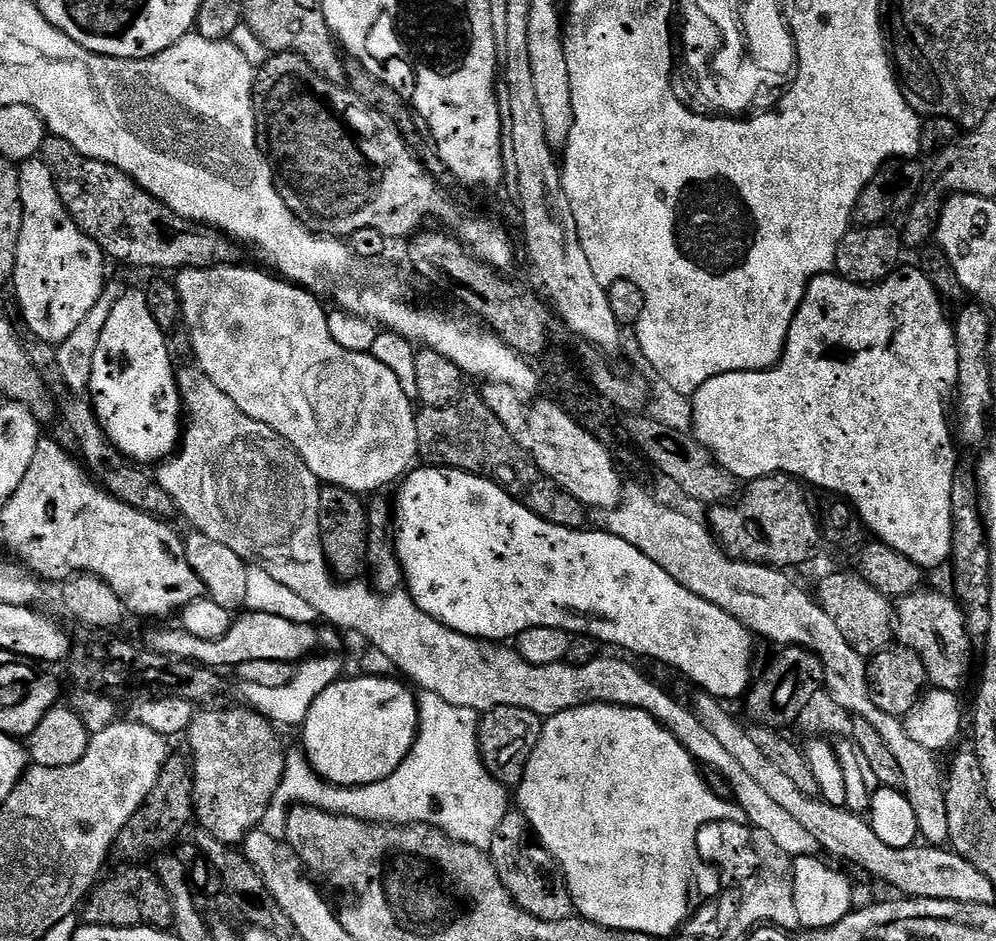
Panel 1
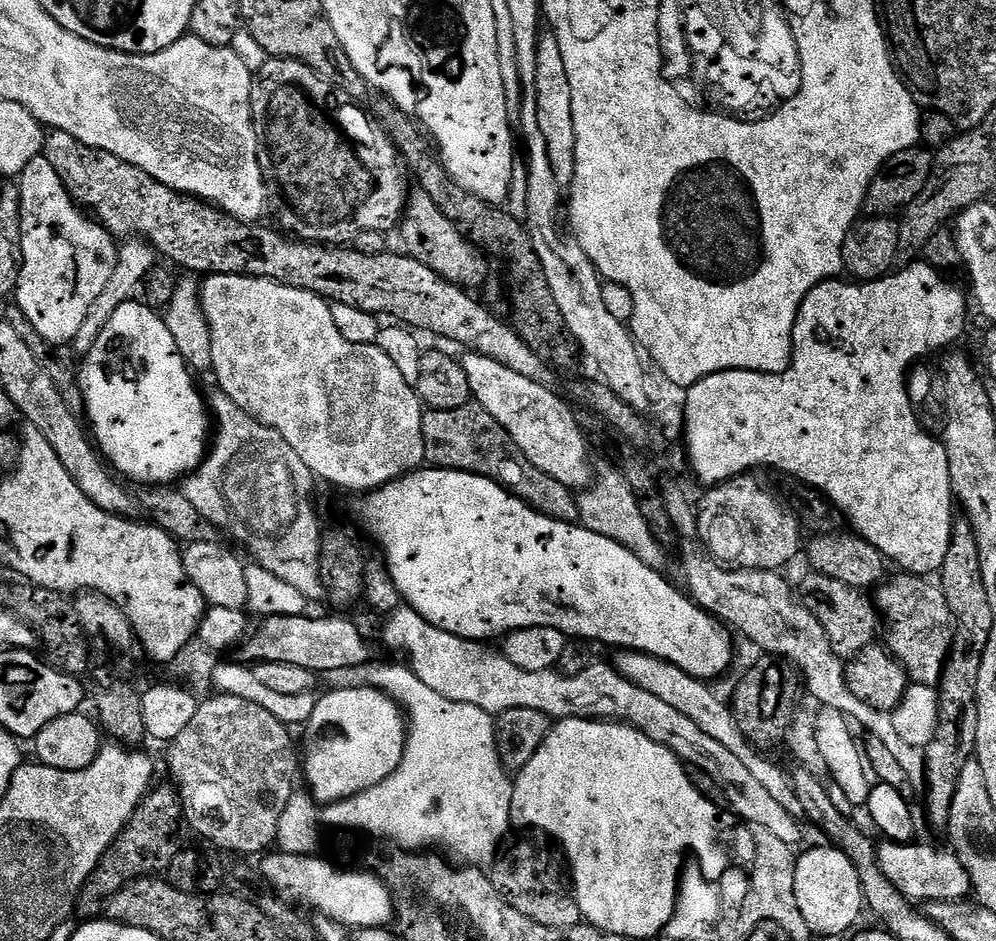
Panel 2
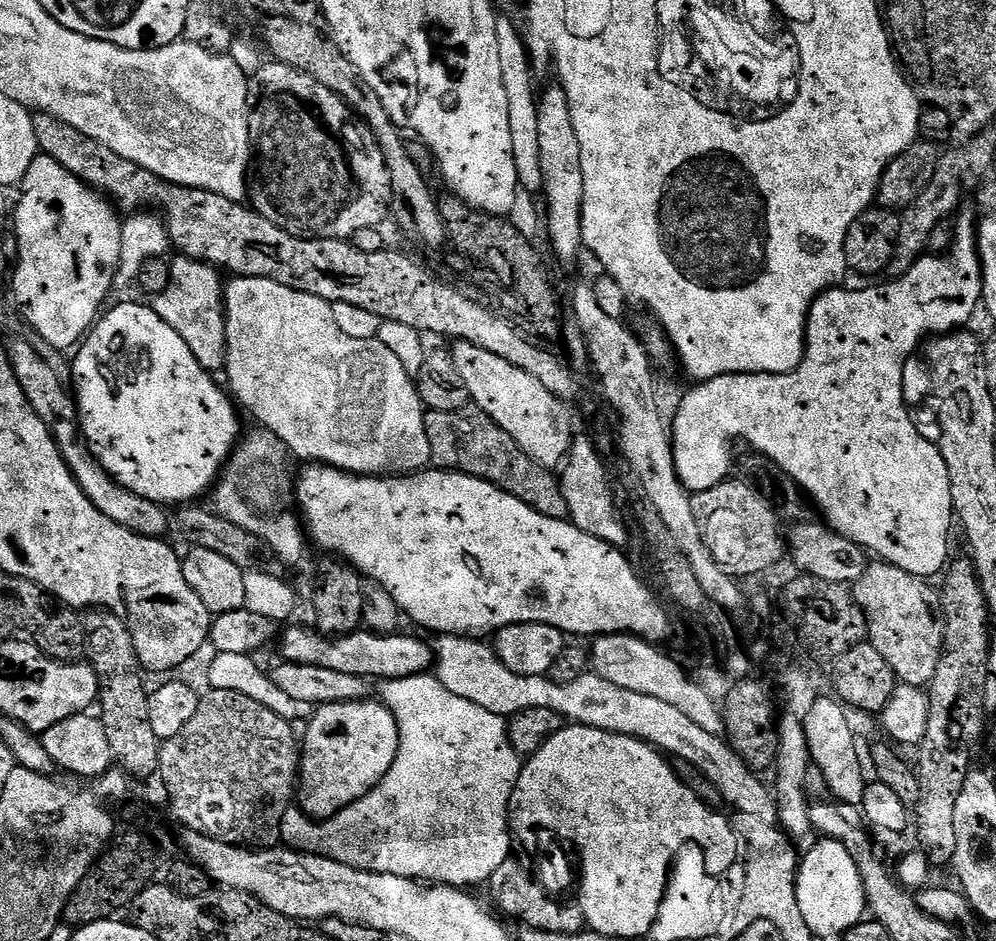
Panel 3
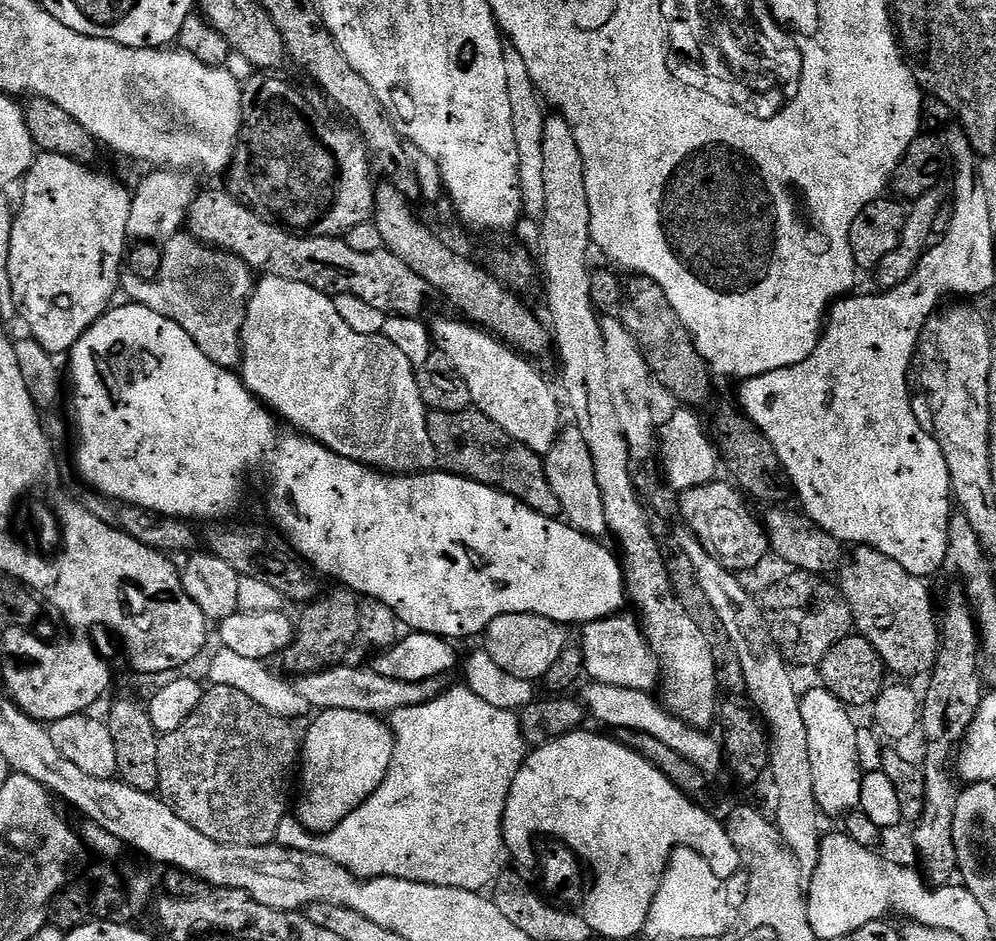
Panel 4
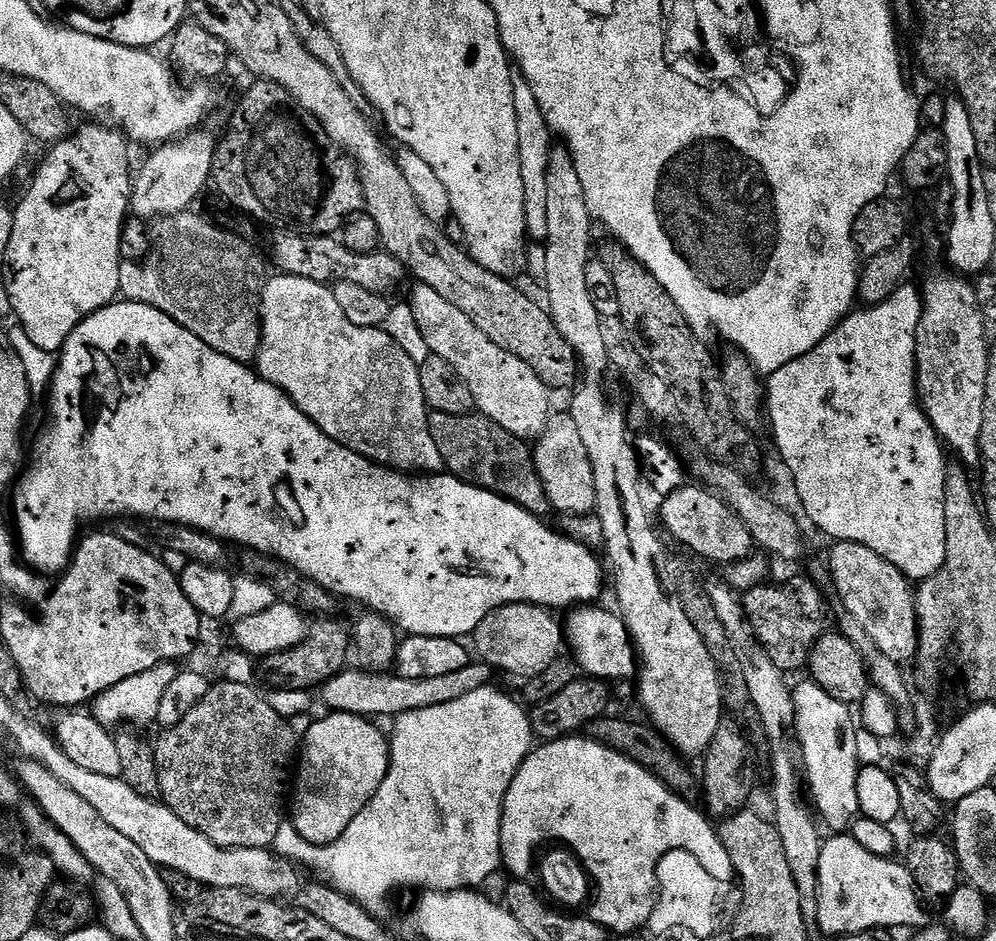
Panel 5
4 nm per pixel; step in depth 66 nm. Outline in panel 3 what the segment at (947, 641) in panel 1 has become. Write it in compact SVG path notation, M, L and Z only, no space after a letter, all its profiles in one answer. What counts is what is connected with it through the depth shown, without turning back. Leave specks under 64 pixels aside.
M869 563L867 570L851 585L852 596L858 602L868 623L867 639L886 658L886 666L896 673L901 684L927 689L934 678L938 658L944 645L944 615L940 613L940 598L923 576L915 576L893 564Z

